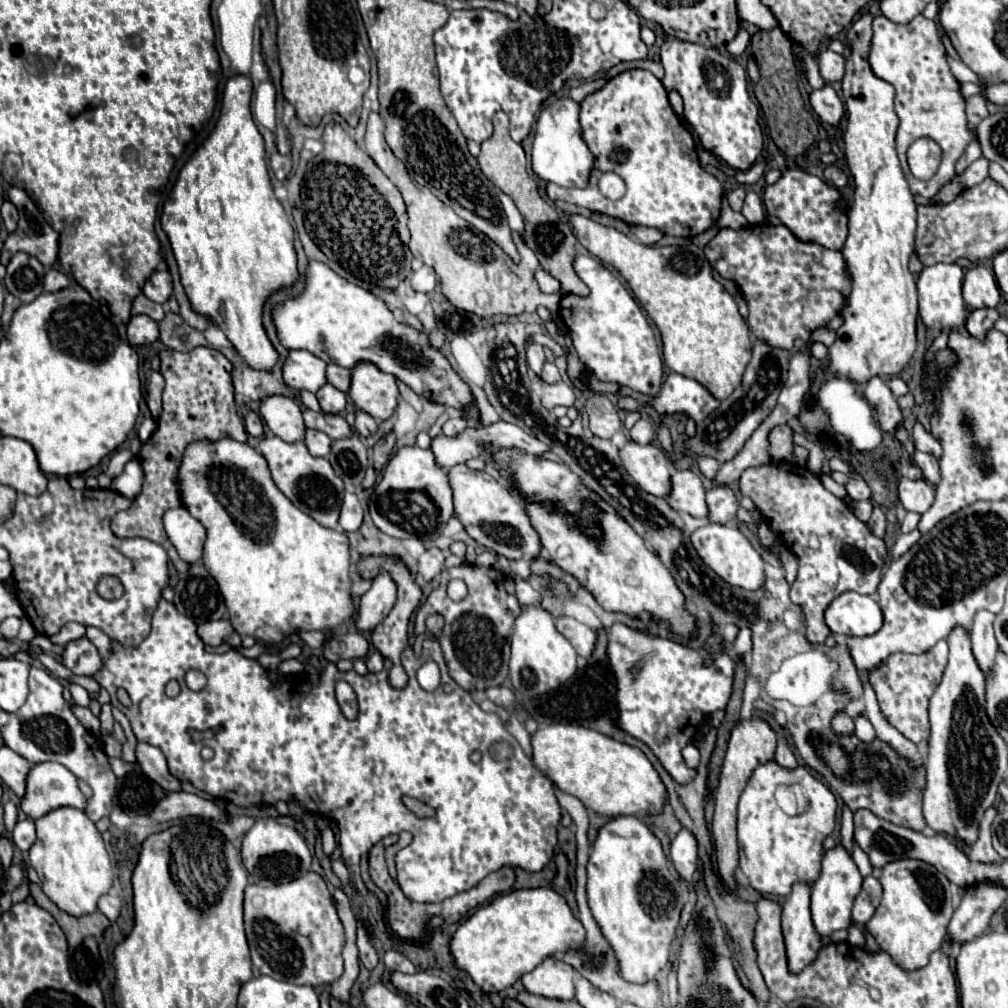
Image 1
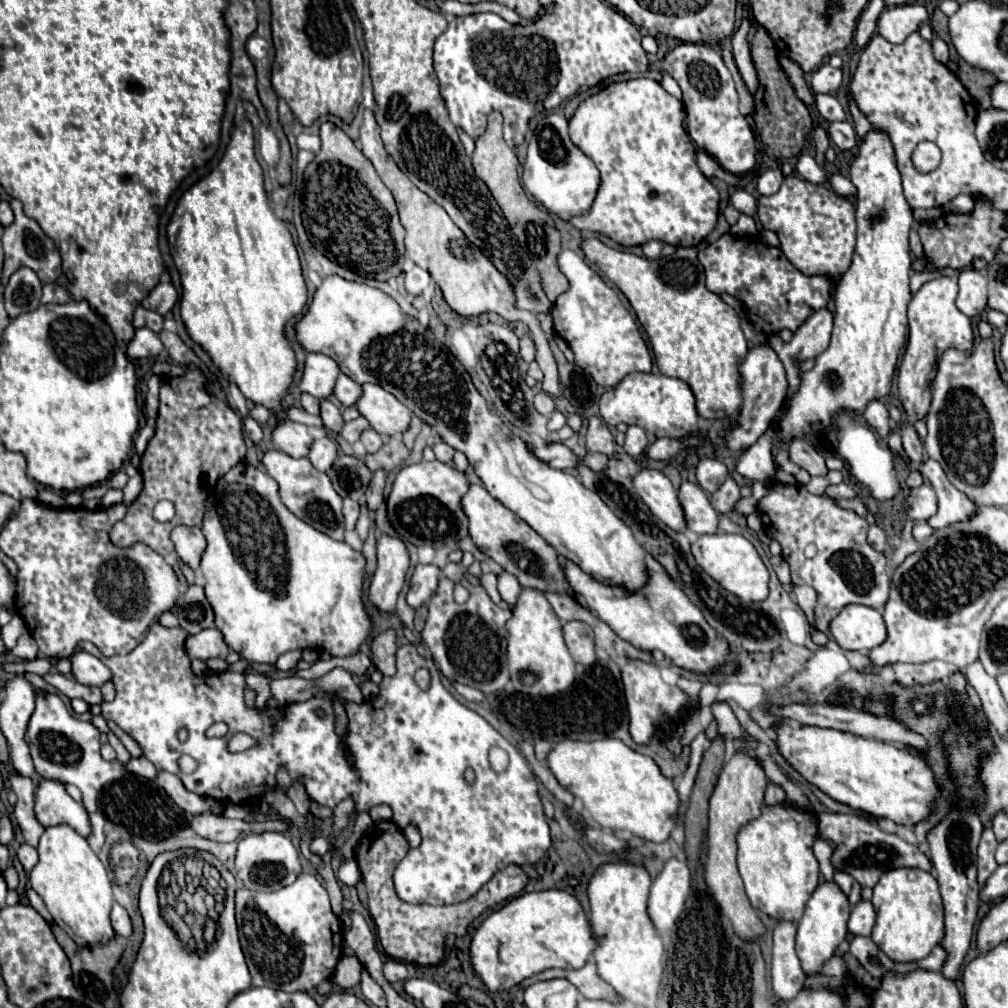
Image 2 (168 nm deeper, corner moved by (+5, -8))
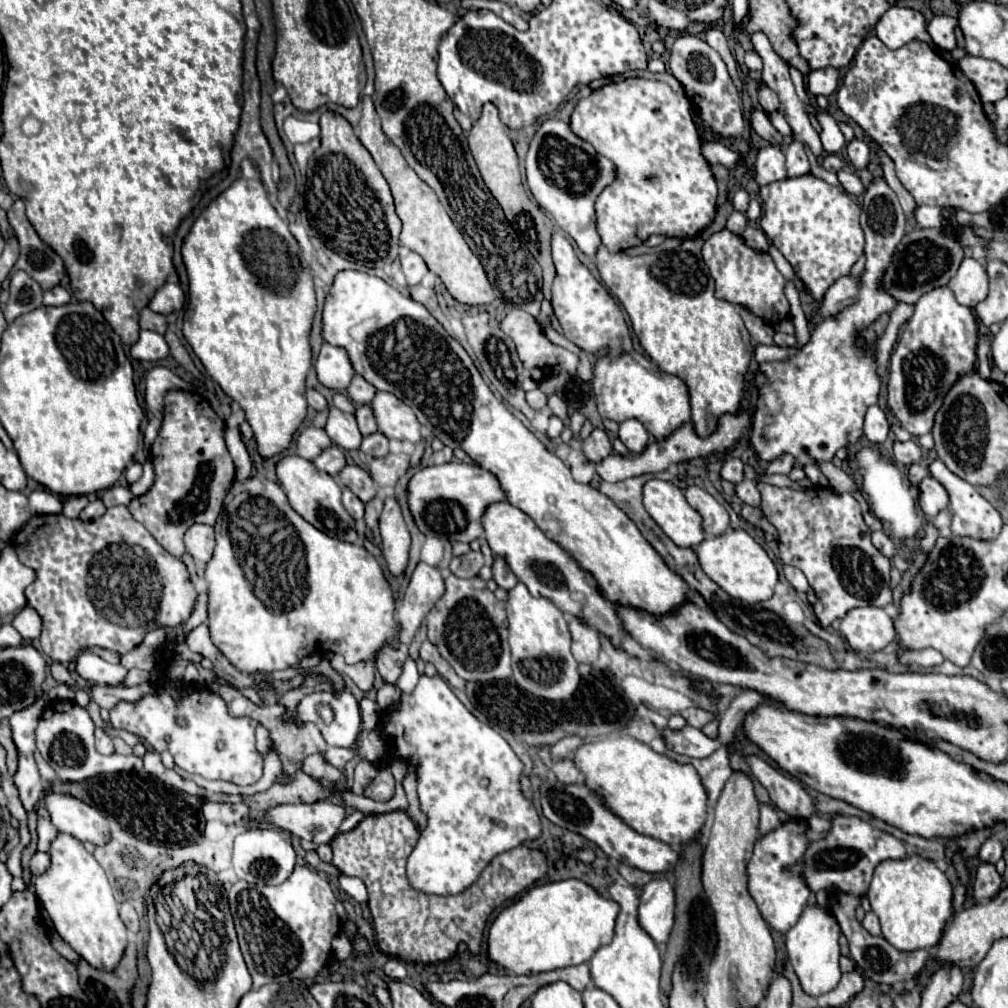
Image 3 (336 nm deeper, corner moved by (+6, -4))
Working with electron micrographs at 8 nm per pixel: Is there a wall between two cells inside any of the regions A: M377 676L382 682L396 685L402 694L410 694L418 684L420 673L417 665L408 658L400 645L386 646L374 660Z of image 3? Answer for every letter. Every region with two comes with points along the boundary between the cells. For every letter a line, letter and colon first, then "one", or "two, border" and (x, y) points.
A: two, border (408, 658), (403, 663), (402, 671), (396, 680), (396, 684)

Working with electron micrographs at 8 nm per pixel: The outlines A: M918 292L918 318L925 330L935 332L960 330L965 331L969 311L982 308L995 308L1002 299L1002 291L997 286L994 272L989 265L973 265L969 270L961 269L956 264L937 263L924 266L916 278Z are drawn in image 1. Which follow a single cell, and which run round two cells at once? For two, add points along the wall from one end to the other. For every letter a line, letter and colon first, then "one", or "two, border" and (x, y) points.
A: two, border (965, 271), (963, 273), (961, 296), (969, 310)

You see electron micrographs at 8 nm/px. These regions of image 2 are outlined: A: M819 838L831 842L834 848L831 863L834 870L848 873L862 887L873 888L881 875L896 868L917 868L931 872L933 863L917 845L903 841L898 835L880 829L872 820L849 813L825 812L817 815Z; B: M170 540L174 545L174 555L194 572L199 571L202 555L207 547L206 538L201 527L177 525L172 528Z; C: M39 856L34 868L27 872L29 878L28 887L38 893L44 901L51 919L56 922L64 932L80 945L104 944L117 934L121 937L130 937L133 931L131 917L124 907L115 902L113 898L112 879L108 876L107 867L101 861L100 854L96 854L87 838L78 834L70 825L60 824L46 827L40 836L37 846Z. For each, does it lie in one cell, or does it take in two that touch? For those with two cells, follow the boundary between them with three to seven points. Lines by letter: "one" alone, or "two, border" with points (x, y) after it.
A: one
B: one
C: two, border (115, 902), (111, 906), (109, 913), (111, 928), (115, 933)

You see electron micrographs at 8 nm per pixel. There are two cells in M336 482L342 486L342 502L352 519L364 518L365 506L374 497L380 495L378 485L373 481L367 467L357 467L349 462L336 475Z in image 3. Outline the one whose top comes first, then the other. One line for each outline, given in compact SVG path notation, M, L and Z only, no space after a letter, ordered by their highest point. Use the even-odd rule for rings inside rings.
M349 462L344 469L340 470L339 475L336 475L336 482L339 486L351 489L351 492L355 493L364 504L380 495L378 485L373 481L365 465L357 467L357 465L353 465L353 462Z
M342 487L342 502L345 510L348 511L353 520L357 521L357 519L364 518L364 503L362 503L359 497L356 497L355 493L352 493L348 487Z

